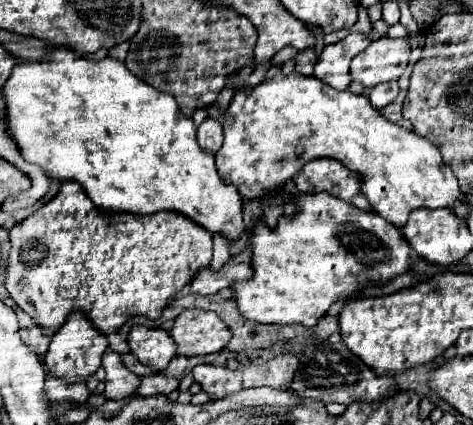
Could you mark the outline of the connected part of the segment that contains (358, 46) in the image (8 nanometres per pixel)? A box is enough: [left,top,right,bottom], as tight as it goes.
[313,33,372,91]

